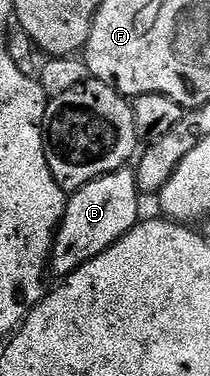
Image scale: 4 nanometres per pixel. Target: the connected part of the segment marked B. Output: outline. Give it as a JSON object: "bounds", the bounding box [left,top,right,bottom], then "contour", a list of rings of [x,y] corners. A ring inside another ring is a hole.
{"bounds":[51,167,142,279],"contour":[[[132,167],[102,175],[71,194],[52,244],[51,276],[56,276],[56,279],[69,277],[74,270],[82,267],[82,263],[94,259],[94,255],[102,255],[102,251],[118,243],[118,239],[122,239],[122,235],[141,220],[140,200],[142,194],[136,182],[136,170]]]}

